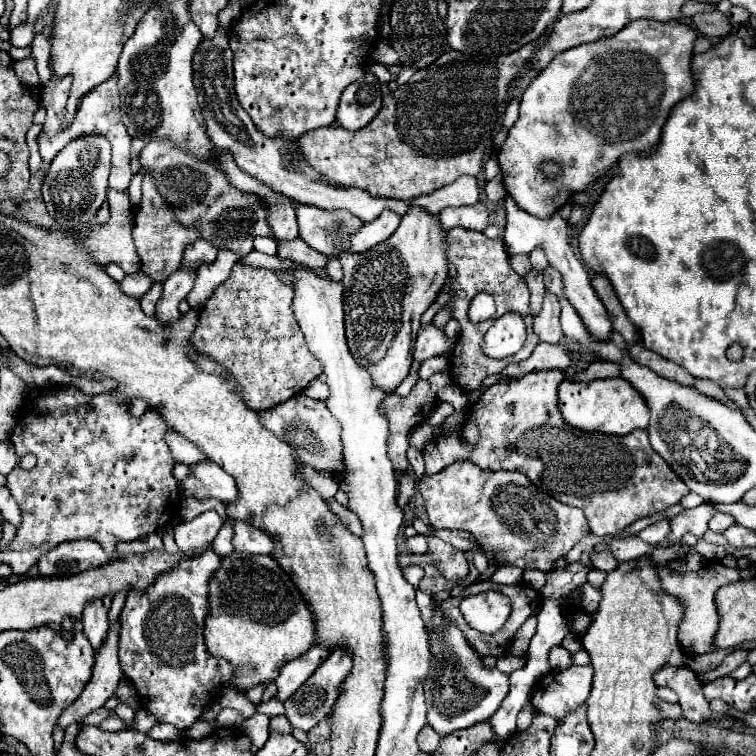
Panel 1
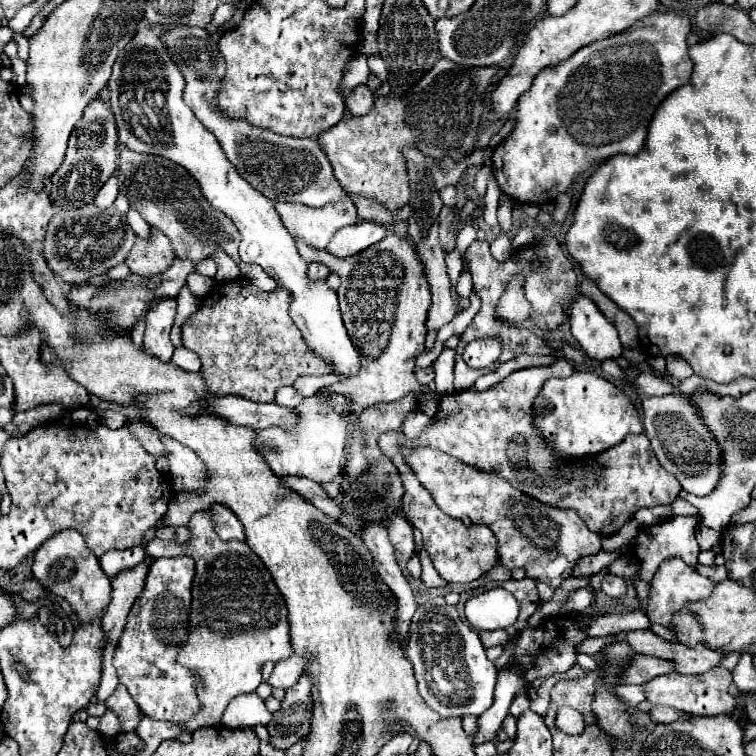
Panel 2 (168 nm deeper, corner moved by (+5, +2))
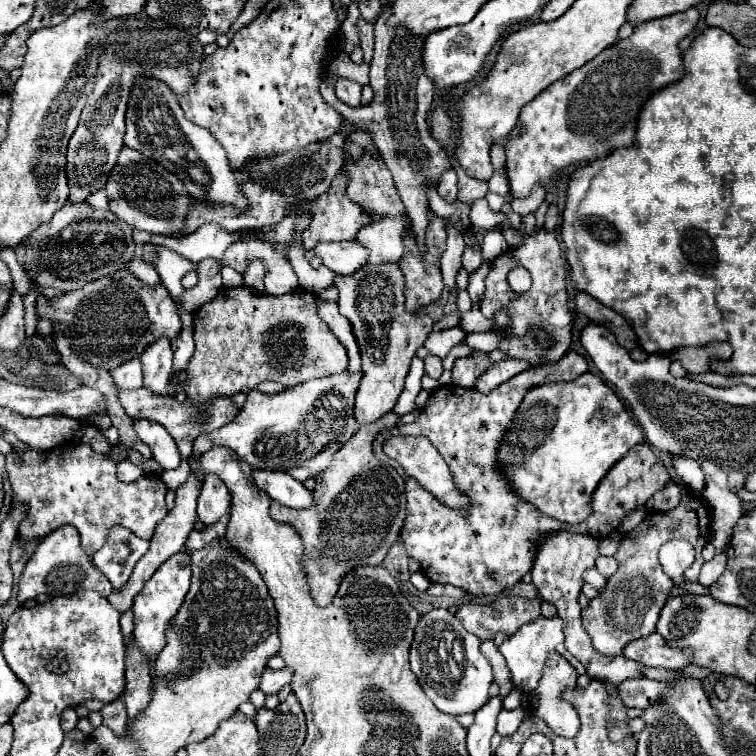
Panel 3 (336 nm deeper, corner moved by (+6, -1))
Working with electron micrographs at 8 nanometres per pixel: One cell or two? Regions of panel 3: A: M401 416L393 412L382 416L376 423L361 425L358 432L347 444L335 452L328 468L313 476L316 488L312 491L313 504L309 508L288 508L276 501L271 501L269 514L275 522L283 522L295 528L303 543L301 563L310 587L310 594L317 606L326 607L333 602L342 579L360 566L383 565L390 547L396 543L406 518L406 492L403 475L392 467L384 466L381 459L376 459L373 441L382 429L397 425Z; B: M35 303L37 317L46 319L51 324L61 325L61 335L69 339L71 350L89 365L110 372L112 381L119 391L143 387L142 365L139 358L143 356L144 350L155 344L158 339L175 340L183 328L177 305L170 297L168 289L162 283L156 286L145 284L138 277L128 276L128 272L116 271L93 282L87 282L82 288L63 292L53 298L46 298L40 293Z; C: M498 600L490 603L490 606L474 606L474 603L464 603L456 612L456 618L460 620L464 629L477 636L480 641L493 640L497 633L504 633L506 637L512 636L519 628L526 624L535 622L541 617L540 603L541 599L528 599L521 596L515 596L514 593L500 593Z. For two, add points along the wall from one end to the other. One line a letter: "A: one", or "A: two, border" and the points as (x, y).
A: one
B: two, border (138, 358), (128, 359), (109, 371)
C: one

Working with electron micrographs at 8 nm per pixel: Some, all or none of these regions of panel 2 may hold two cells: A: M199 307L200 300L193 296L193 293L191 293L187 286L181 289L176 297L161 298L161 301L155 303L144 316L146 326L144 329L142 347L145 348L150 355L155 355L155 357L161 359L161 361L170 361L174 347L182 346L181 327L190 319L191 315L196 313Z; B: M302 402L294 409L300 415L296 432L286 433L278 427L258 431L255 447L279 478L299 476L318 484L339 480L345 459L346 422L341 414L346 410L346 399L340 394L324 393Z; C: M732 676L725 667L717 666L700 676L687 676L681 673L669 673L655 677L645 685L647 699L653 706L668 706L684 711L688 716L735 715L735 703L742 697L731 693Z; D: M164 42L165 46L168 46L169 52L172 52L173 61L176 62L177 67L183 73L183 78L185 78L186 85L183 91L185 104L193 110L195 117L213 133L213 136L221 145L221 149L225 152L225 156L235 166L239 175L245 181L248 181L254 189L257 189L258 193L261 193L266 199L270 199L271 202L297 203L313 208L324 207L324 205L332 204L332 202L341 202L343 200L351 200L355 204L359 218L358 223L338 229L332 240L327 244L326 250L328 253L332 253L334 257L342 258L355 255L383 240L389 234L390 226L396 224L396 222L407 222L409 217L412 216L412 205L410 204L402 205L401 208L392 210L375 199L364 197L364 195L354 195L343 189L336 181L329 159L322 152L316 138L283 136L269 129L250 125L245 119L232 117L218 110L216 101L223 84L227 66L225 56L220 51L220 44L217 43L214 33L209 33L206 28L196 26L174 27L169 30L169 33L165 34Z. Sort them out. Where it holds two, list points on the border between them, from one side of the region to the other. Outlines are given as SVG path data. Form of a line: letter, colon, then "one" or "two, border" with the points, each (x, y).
A: two, border (176, 297), (175, 315), (169, 334), (169, 339), (174, 346)
B: one
C: one
D: two, border (359, 219), (377, 221), (389, 228)

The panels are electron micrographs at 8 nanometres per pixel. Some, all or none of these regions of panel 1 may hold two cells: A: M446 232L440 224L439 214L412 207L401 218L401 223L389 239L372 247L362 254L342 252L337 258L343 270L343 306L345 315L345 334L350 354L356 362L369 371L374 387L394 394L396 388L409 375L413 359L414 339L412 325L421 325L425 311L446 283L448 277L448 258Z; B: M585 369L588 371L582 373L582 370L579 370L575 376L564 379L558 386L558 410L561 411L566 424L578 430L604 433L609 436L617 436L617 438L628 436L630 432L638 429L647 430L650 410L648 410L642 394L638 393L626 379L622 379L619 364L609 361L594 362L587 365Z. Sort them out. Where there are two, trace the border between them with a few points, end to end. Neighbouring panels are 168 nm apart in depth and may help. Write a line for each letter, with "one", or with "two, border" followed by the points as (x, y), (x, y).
A: one
B: two, border (620, 376), (599, 377), (587, 381), (570, 378)

